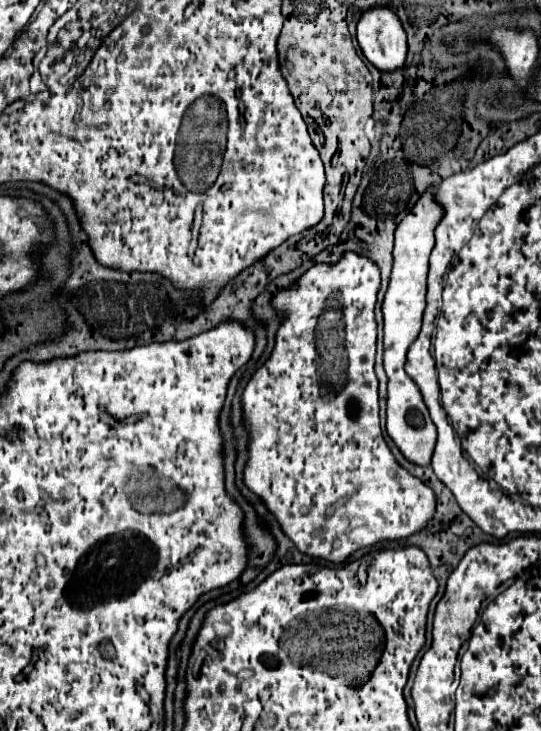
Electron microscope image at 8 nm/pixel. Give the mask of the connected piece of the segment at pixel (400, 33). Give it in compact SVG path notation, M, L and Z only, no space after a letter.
M372 6L362 12L356 38L364 56L382 72L392 72L404 66L406 60L406 32L396 16L386 6Z

